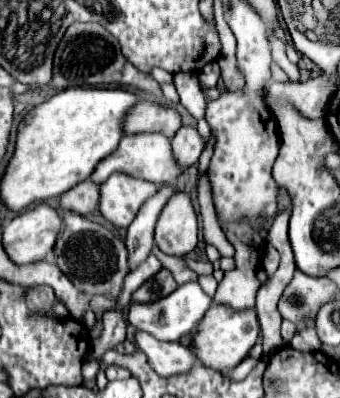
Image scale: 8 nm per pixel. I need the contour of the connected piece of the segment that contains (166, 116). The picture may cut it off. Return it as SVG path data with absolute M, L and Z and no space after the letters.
M140 100L132 112L128 112L128 120L124 120L124 134L140 134L140 132L160 132L172 138L182 126L180 114L168 106L158 102Z

